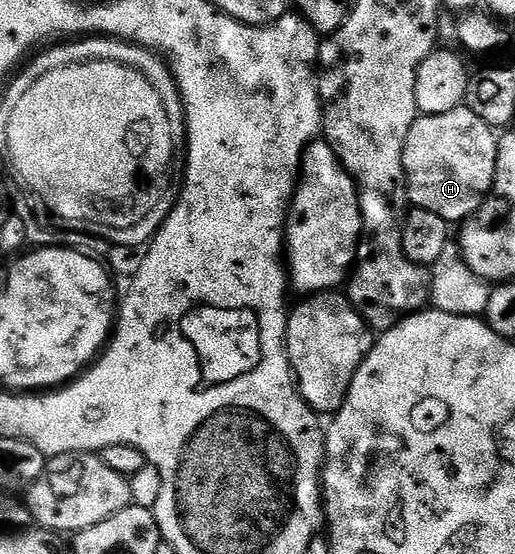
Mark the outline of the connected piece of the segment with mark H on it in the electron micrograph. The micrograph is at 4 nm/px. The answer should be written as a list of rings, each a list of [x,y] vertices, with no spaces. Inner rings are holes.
[[[464,107],[443,115],[418,116],[403,151],[408,204],[432,211],[444,221],[464,223],[484,203],[493,186],[497,139],[493,126]]]

